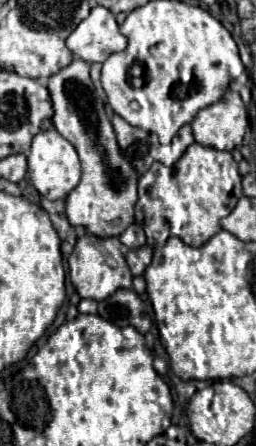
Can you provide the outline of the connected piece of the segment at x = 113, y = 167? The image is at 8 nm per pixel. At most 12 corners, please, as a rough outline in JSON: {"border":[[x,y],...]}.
{"border":[[80,59],[46,87],[82,179],[68,221],[100,239],[134,223],[138,173]]}

